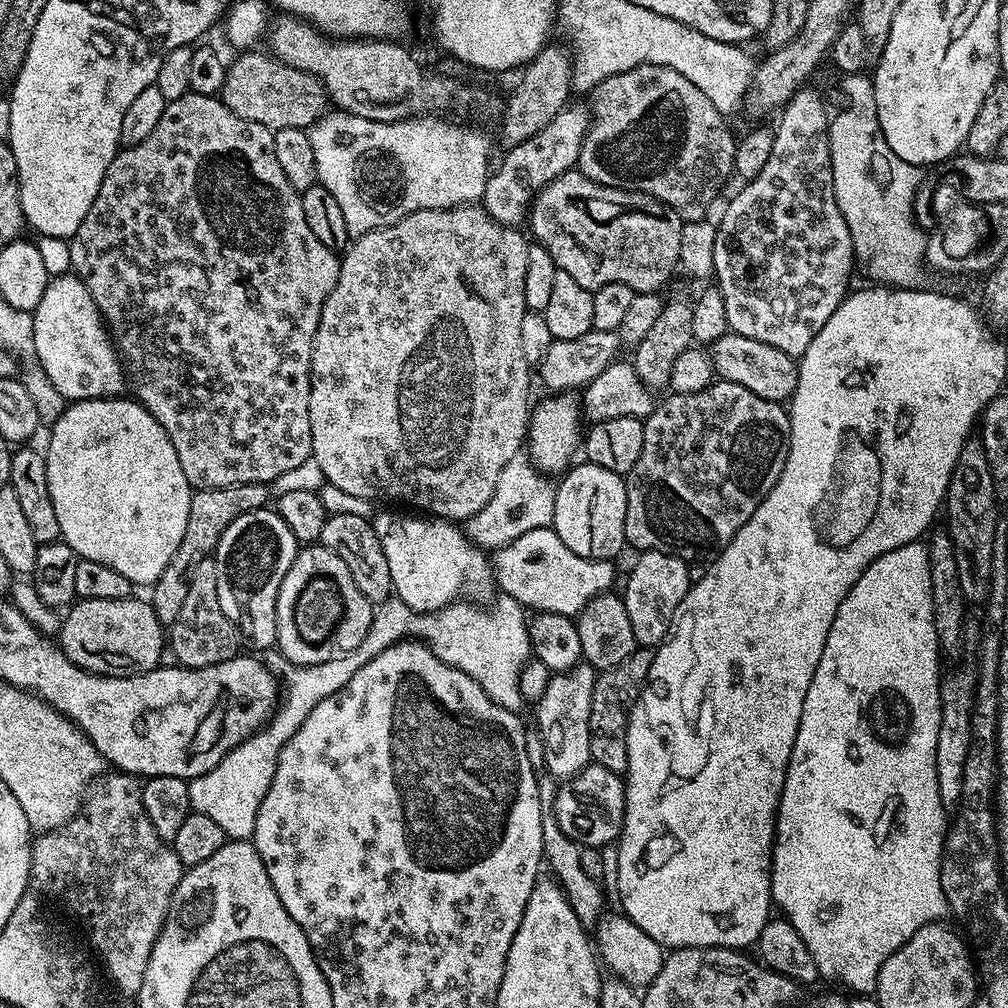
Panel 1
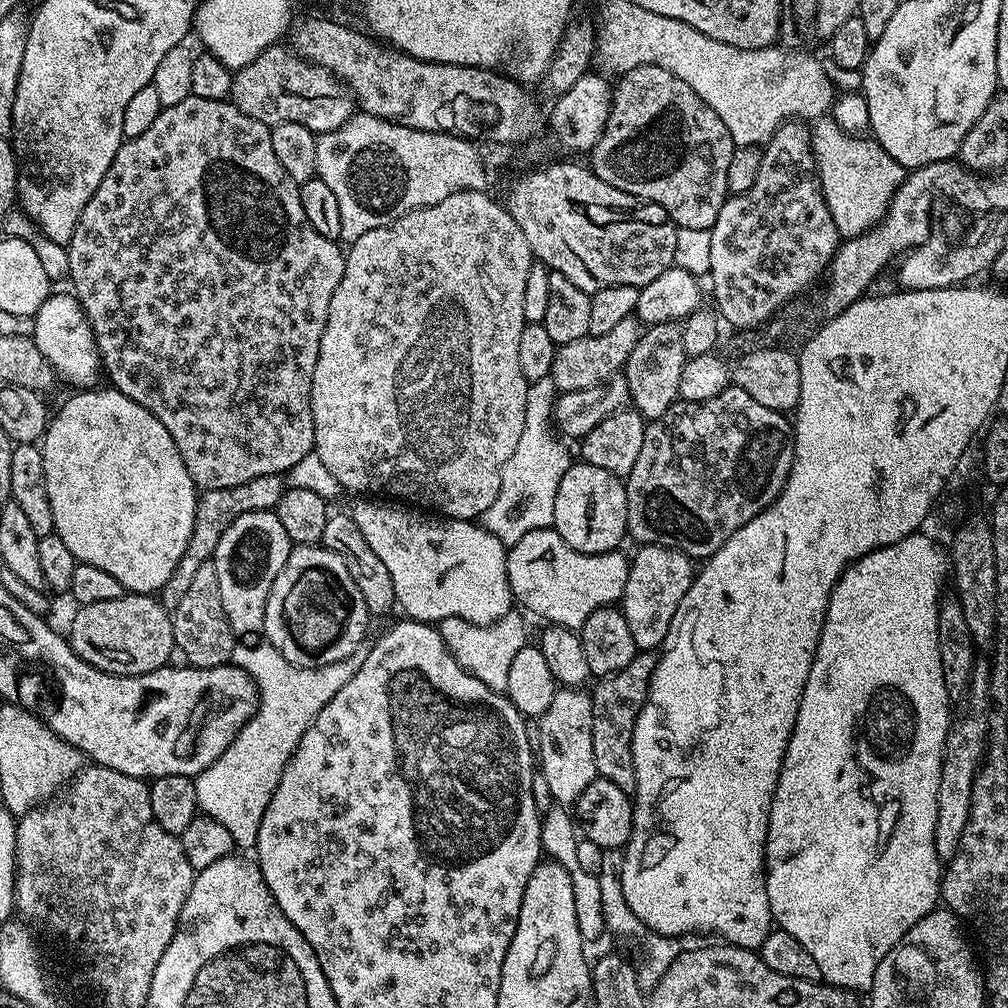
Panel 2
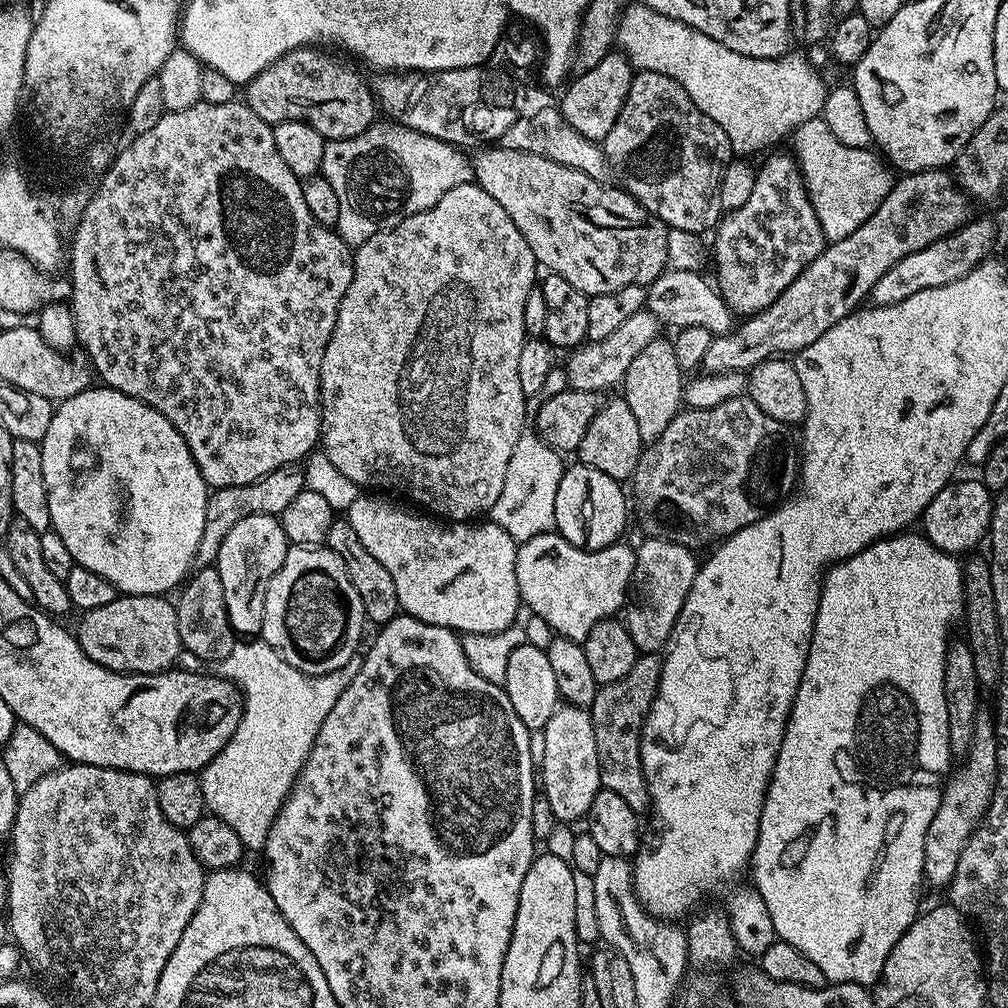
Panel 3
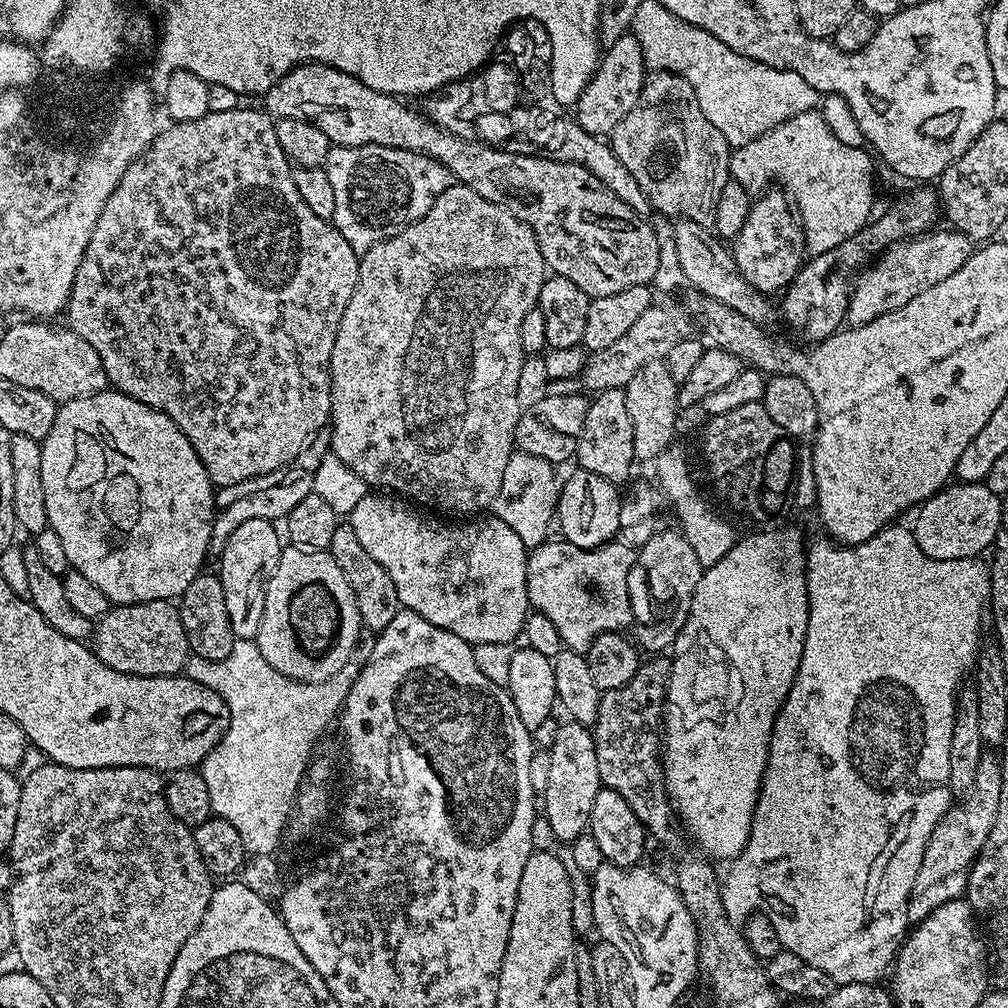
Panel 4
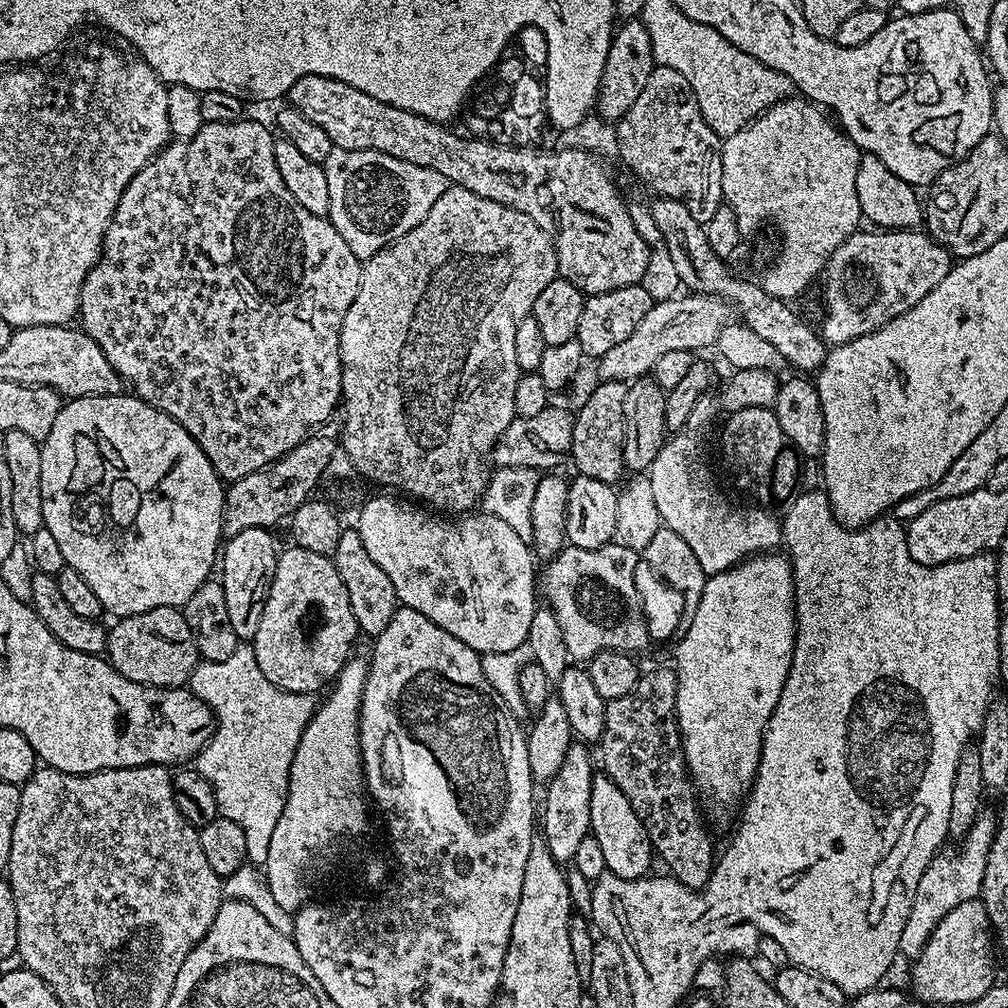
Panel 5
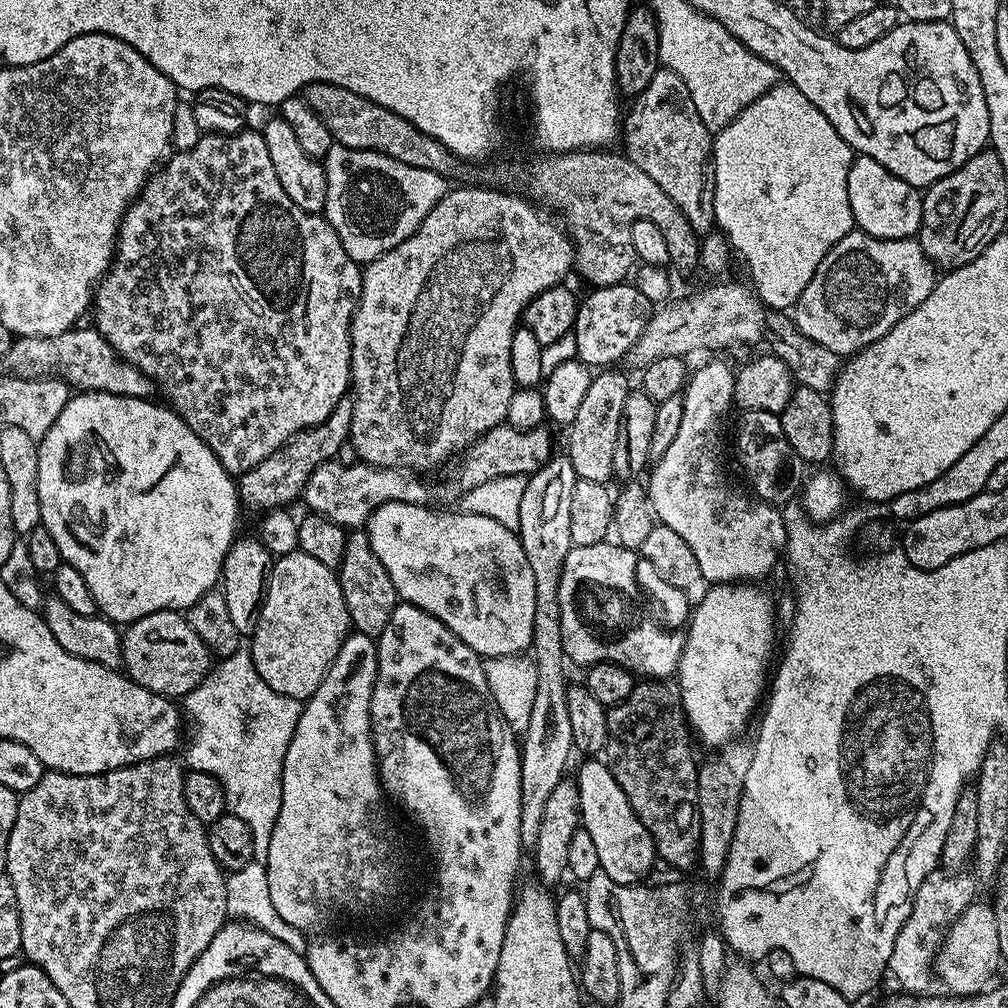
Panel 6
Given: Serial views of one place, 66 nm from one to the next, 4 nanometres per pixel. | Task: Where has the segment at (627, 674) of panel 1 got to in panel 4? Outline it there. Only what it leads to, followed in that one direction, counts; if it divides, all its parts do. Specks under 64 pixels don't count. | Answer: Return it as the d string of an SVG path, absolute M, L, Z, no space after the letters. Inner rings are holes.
M664 654L645 659L634 678L618 690L603 693L598 706L598 718L594 725L598 774L603 787L614 790L626 798L626 806L644 823L645 833L668 848L680 844L682 828L672 811L668 791L664 789L664 765L662 763L662 725L664 703L668 700L668 674L672 661Z

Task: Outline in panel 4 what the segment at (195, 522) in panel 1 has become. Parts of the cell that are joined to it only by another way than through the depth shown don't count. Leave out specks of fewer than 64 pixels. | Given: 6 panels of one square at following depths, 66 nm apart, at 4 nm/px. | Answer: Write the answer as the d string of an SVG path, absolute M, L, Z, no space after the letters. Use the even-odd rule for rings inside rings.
M317 434L312 443L298 454L296 460L292 460L286 466L278 470L270 470L270 474L262 474L258 478L246 478L246 482L234 482L234 486L226 486L215 493L216 513L212 515L212 529L210 530L210 546L208 547L209 557L218 558L224 553L226 542L230 542L230 534L242 526L242 522L250 522L250 518L262 518L273 522L283 521L302 502L302 498L313 495L312 487L314 486L314 476L318 471L318 466L322 463L324 455L330 452L330 440L327 435Z

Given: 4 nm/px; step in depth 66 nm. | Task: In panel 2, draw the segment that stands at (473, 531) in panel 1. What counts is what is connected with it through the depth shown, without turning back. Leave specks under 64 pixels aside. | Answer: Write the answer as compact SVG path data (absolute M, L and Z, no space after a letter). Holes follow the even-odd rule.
M551 376L529 383L522 438L518 438L518 446L514 446L514 454L510 454L506 466L502 466L502 486L498 486L498 498L490 502L483 514L483 528L506 546L516 544L518 538L530 534L530 530L552 527L558 482L562 482L566 470L574 463L574 457L559 444L561 441L554 431L552 411L557 395L558 389Z

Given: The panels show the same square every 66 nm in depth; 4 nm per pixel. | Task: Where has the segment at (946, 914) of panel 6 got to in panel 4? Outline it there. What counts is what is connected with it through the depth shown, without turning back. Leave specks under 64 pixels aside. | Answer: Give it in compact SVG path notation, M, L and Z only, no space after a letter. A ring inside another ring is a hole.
M985 754L978 762L978 774L974 777L971 792L961 799L964 800L961 804L956 802L949 807L948 813L940 819L930 834L922 866L914 878L912 895L908 902L908 911L913 917L926 917L936 907L951 900L959 900L967 893L969 871L994 826L1001 794L1002 770L999 761L993 757L991 760L991 755Z

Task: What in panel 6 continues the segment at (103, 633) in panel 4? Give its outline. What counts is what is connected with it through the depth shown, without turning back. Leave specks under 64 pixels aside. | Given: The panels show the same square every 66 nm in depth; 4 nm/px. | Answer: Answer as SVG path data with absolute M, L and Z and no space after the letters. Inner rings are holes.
M167 608L146 618L138 618L123 629L122 646L123 671L138 686L159 696L182 698L197 688L214 667L214 657L208 647L190 630L187 619L179 611Z

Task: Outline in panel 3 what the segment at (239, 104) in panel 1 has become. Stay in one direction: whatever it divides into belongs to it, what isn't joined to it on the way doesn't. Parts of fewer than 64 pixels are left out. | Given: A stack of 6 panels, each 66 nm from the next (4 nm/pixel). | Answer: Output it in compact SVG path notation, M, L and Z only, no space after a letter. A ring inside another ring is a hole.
M309 46L307 48L295 48L292 52L286 53L285 56L278 58L270 66L266 66L266 70L262 70L262 74L255 76L246 85L242 92L243 99L250 106L250 110L254 110L254 114L258 114L258 118L262 118L268 124L301 120L314 126L314 130L318 130L318 134L322 134L325 141L354 138L377 123L378 105L376 98L372 94L369 83L363 80L354 69L347 68L346 65L339 64L338 61L331 60L330 57L323 56L320 52L323 51Z

